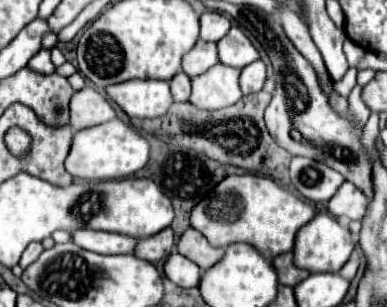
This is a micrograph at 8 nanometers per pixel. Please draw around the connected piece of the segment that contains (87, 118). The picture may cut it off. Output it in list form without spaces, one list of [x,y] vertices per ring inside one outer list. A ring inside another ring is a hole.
[[[85,87],[71,97],[71,127],[75,131],[115,119],[115,109],[97,89]]]

